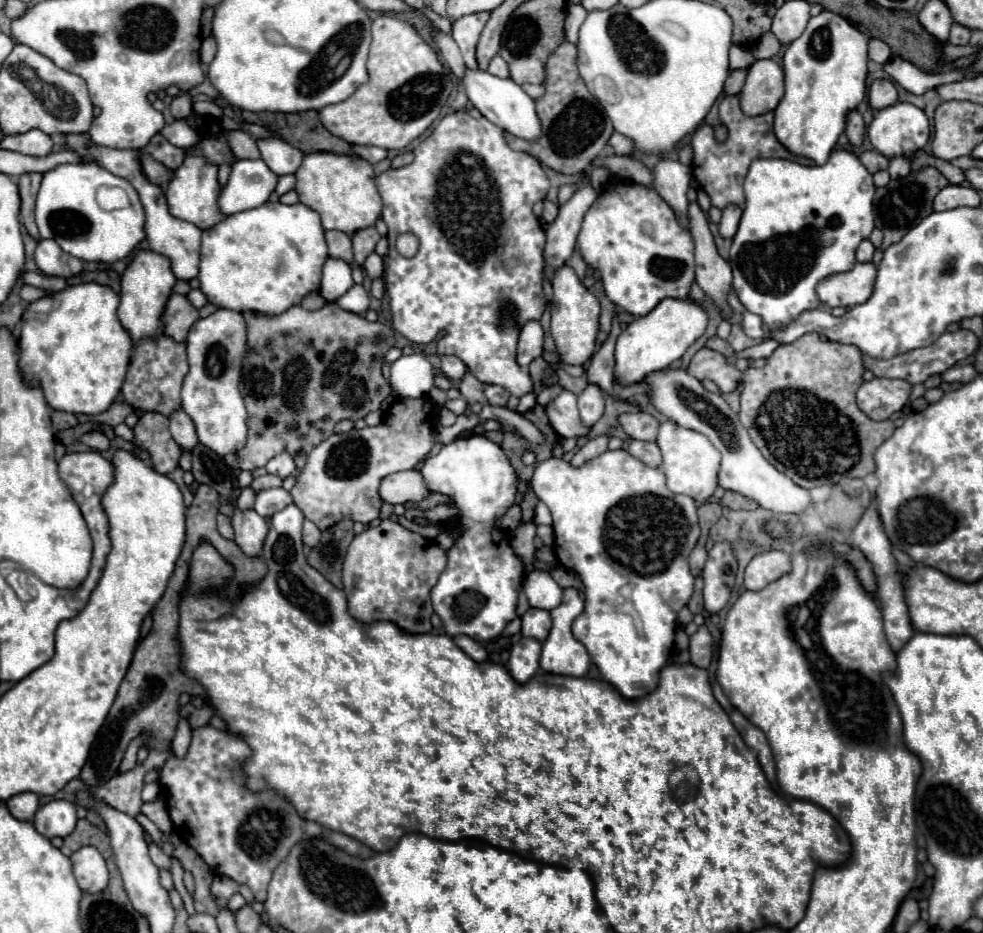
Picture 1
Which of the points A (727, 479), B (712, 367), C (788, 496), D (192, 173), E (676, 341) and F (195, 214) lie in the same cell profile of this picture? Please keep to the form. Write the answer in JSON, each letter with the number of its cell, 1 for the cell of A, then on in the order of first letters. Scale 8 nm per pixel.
{"A":1,"B":2,"C":1,"D":3,"E":4,"F":3}

